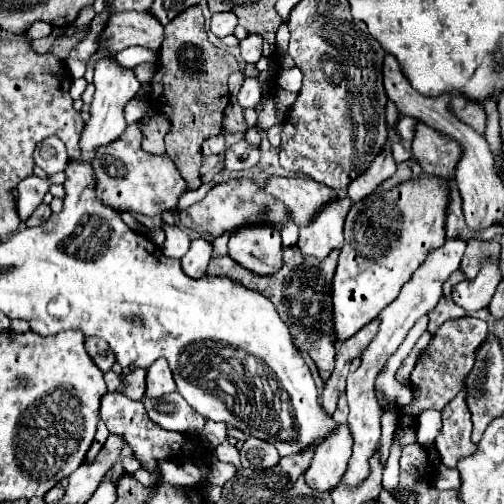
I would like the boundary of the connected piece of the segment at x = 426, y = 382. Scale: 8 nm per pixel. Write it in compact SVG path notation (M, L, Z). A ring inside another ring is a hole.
M469 315L447 321L443 327L439 327L435 339L429 343L429 357L421 359L421 363L417 363L411 373L411 381L419 389L415 393L415 405L411 409L413 419L423 409L441 411L445 407L445 403L449 403L463 389L463 379L465 379L467 371L471 371L471 367L473 367L475 347L479 347L479 343L483 343L483 337L487 337L487 323L481 319L469 317Z

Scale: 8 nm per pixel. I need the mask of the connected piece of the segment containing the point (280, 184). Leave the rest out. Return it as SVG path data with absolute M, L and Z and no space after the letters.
M271 175L265 183L265 191L281 201L293 223L303 225L311 215L327 201L333 199L337 193L327 185L319 185L313 179L305 177L277 177Z

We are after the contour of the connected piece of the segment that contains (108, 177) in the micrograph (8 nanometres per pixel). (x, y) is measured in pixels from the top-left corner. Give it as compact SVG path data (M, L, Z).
M143 119L125 127L119 139L99 147L93 159L95 195L109 207L143 215L161 215L165 209L177 209L177 197L187 191L185 179L167 155L151 155L141 149Z

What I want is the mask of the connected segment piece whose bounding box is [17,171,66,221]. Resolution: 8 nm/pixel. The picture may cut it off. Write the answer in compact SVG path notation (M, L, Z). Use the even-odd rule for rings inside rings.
M64 171L57 173L57 175L51 175L47 179L39 179L37 175L31 175L31 177L23 179L17 185L17 191L19 191L19 197L17 197L19 219L27 221L31 217L31 213L43 203L43 197L49 191L49 185L53 185L53 183L63 184L65 180Z

